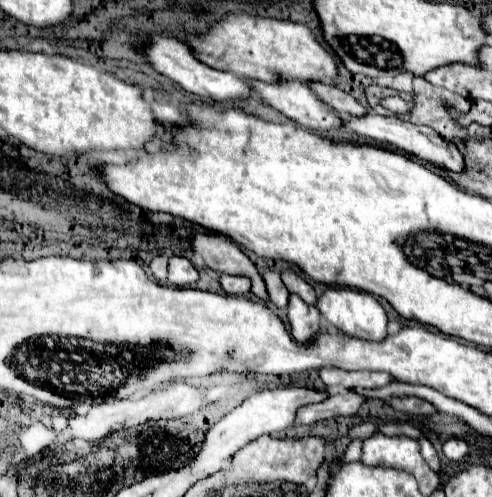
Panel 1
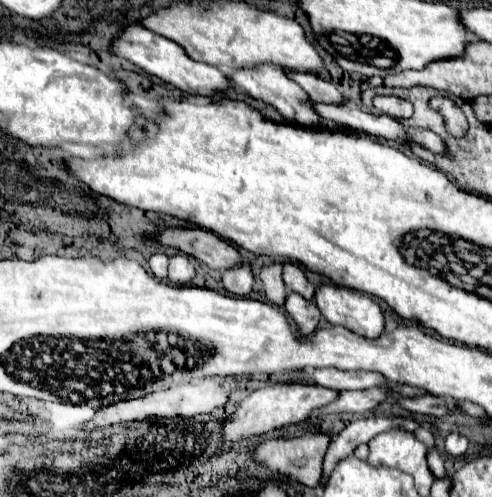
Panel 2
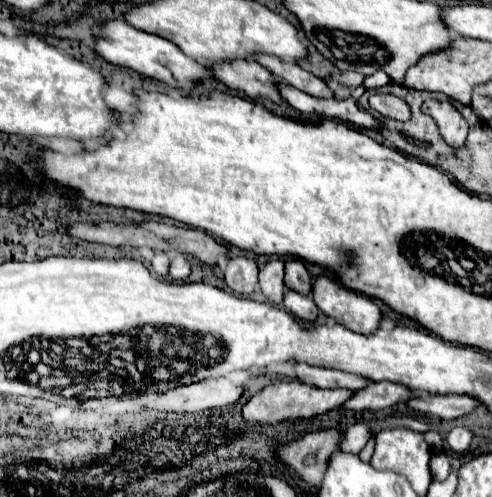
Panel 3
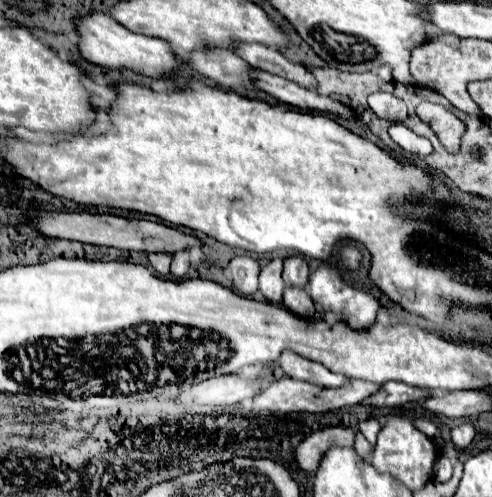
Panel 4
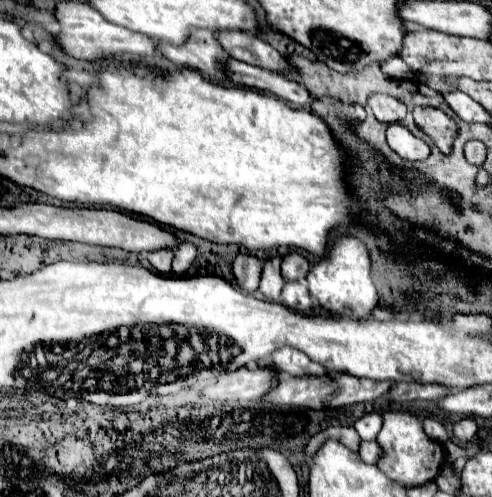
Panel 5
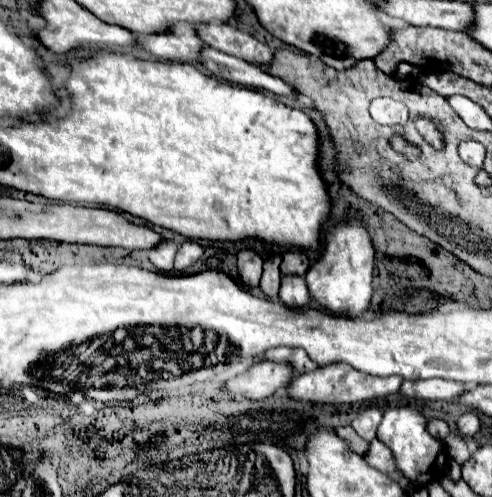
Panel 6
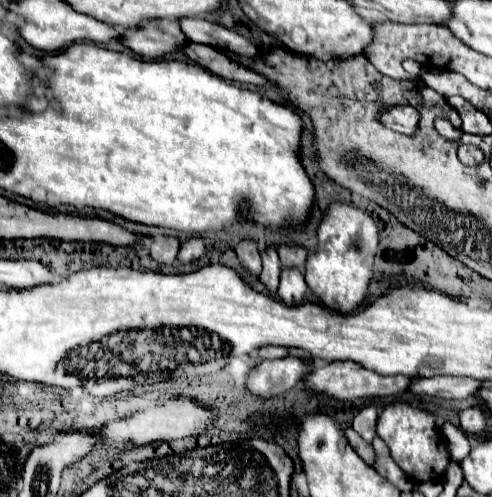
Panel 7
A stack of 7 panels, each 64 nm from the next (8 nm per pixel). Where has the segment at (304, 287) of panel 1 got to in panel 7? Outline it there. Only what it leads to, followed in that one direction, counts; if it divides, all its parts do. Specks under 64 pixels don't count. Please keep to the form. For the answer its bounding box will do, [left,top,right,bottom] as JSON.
[278,244,306,270]

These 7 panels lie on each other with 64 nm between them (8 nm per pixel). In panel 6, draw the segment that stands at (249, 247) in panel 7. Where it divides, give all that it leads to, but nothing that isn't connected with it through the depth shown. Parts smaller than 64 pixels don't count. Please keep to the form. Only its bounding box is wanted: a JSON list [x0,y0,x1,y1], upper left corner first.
[238,250,262,286]

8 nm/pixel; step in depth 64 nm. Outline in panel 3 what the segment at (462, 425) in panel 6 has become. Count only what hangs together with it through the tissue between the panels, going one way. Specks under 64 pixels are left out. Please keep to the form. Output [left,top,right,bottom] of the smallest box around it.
[448,426,472,454]

